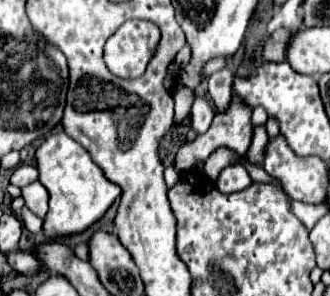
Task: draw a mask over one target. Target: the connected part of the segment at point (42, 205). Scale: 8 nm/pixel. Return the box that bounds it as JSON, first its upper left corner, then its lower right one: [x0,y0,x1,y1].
[22,180,48,218]

